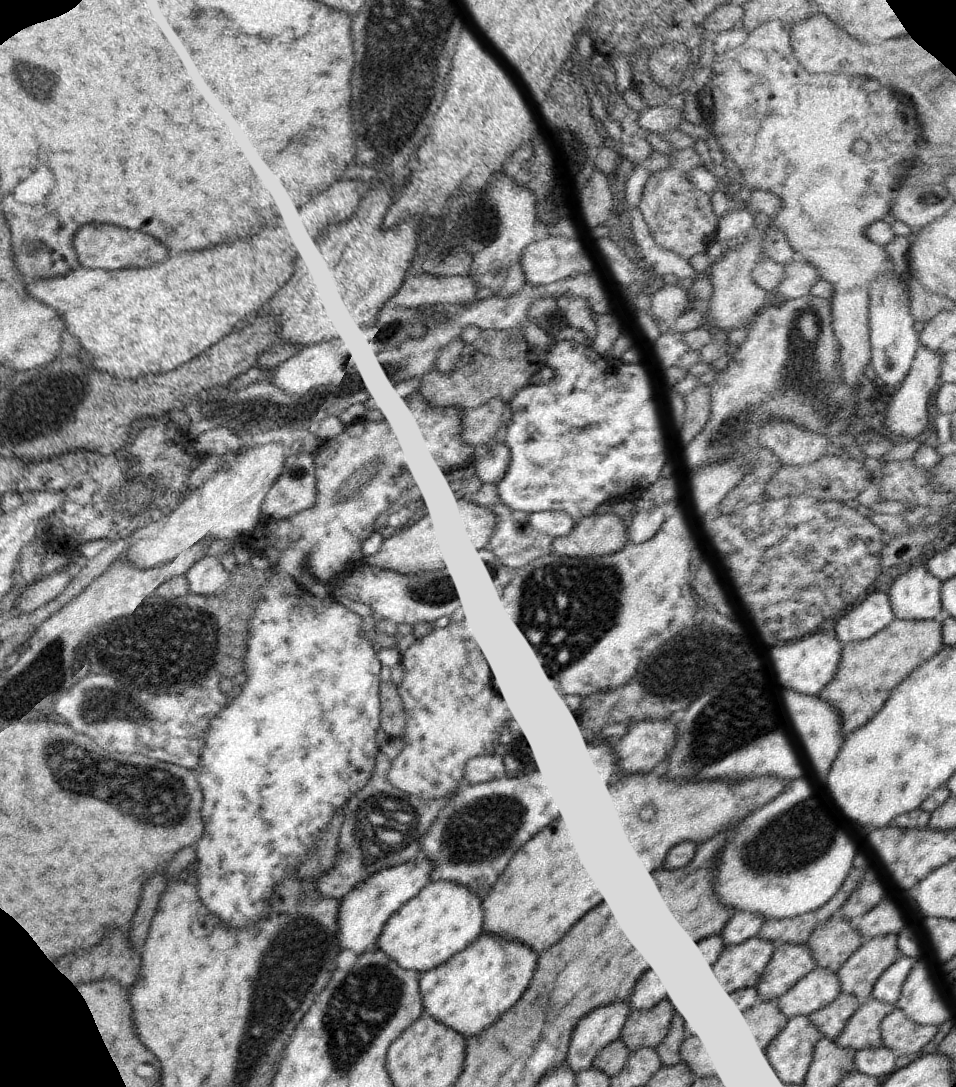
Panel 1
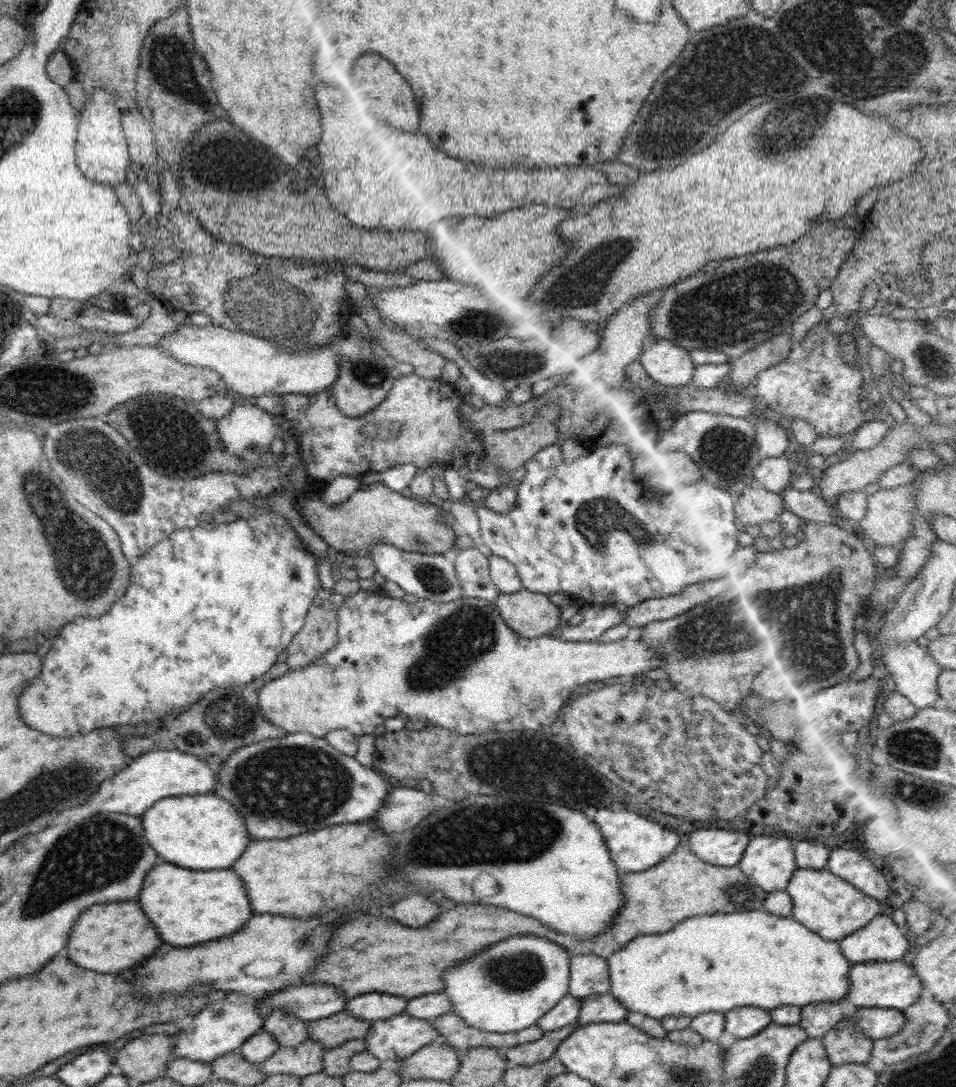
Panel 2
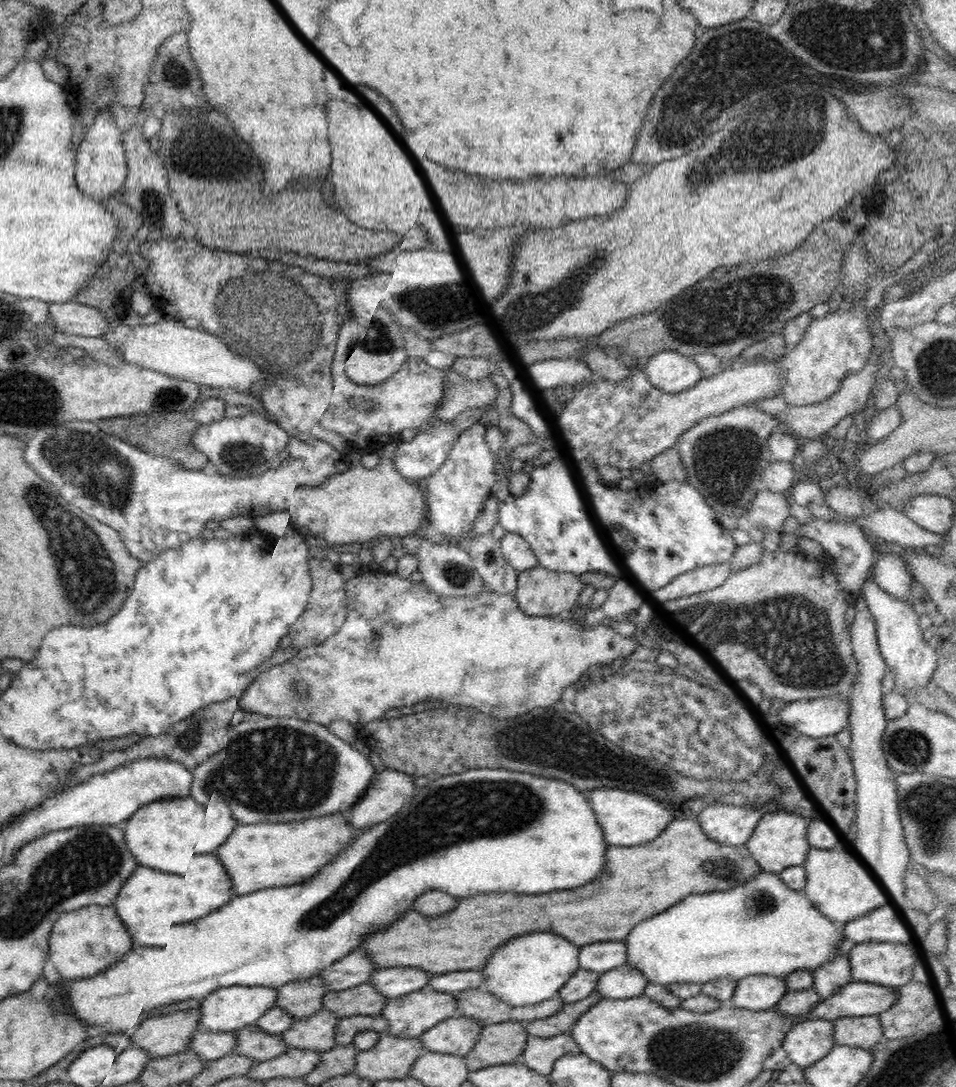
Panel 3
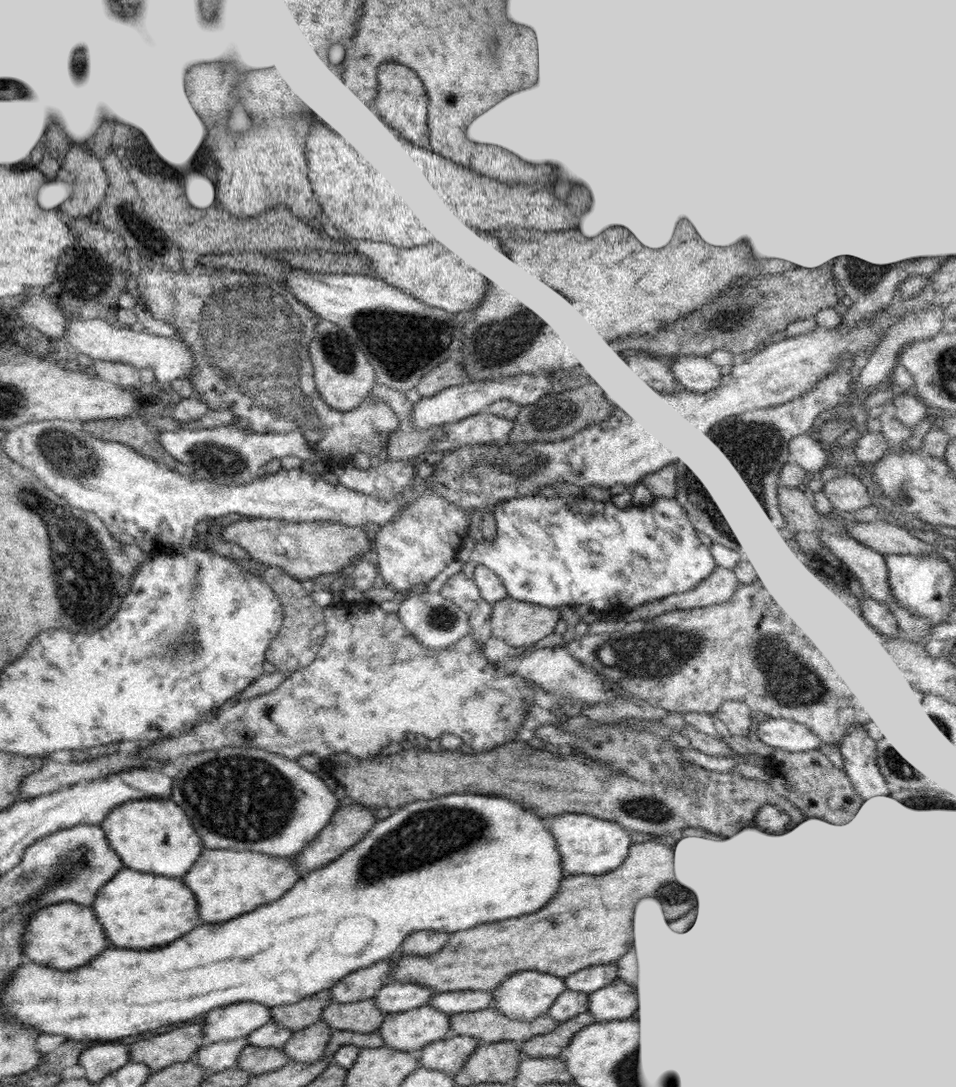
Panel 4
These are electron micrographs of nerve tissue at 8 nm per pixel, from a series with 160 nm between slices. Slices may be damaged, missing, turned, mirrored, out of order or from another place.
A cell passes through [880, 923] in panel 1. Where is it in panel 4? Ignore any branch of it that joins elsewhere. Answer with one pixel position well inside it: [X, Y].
[533, 1071]

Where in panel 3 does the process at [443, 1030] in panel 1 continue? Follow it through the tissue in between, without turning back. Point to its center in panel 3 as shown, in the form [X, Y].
[83, 943]

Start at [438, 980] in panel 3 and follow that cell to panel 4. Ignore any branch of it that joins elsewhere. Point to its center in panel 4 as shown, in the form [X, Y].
[453, 1003]

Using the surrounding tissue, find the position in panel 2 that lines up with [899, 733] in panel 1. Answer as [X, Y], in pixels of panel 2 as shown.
[683, 959]

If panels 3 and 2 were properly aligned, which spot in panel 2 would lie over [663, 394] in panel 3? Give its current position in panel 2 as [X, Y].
[667, 392]

